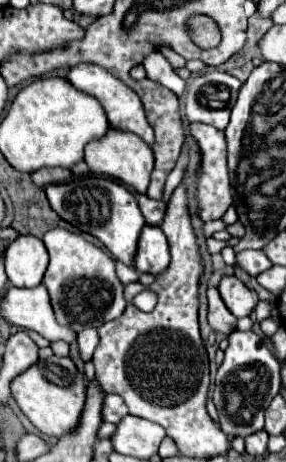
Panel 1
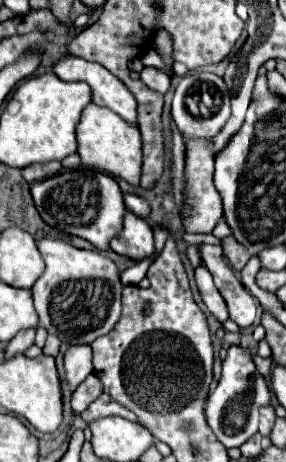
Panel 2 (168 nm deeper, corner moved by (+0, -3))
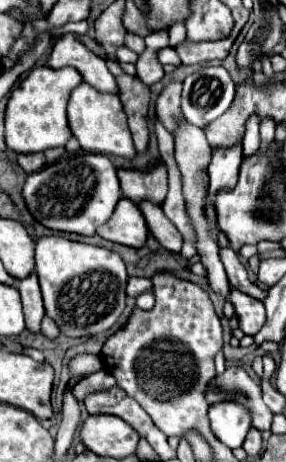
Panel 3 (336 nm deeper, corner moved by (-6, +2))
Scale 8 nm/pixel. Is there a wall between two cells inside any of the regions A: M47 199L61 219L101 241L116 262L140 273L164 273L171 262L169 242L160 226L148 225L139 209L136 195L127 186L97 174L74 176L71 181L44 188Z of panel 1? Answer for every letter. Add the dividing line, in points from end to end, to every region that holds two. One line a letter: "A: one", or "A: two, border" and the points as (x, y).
A: two, border (146, 224), (138, 236), (137, 248), (133, 256), (134, 268)

